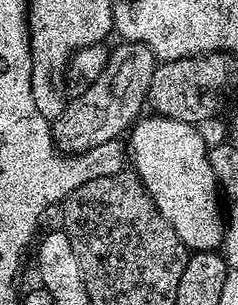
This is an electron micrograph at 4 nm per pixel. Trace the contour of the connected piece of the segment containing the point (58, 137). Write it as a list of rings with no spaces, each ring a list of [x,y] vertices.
[[[122,41],[121,46],[109,50],[103,72],[83,92],[83,96],[69,98],[59,117],[52,119],[53,142],[62,154],[82,154],[107,140],[121,138],[146,109],[149,96],[149,77],[159,64],[152,52],[138,42]]]

